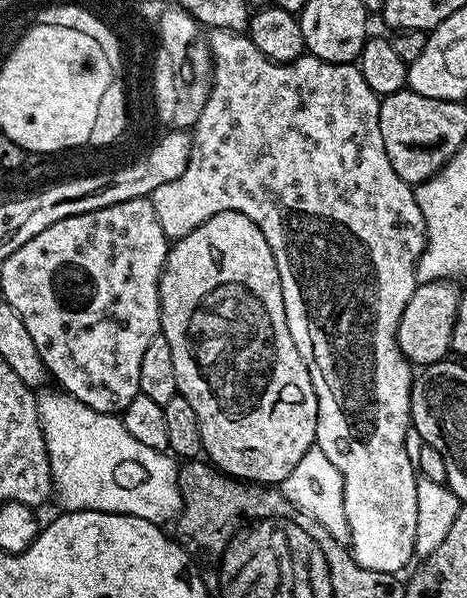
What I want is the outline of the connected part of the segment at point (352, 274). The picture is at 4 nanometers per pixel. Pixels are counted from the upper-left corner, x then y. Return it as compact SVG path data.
M211 30L209 35L210 47L208 43L208 54L212 60L212 78L208 83L210 92L204 101L204 111L200 113L200 117L192 128L190 160L184 169L184 173L180 173L180 177L176 177L176 181L168 181L168 185L160 185L160 189L156 189L149 195L150 204L156 209L156 217L164 229L167 240L170 241L182 239L188 233L192 233L192 229L204 225L204 221L216 217L216 213L224 213L225 211L239 211L240 213L244 213L244 217L248 217L252 220L260 229L260 233L264 233L264 237L272 249L272 257L276 257L276 269L280 273L280 285L284 293L284 309L286 310L286 320L288 321L288 333L292 333L292 341L296 345L296 349L300 353L300 357L304 361L304 365L312 377L312 385L314 386L314 392L318 398L316 446L322 450L324 457L328 457L328 461L332 461L332 465L336 465L336 469L340 473L342 484L344 485L344 513L348 521L348 529L350 530L348 543L352 548L354 560L364 569L372 569L376 573L398 575L402 573L402 570L404 570L406 566L408 566L407 568L411 566L410 558L416 555L416 548L418 545L418 480L420 478L419 472L416 470L415 460L412 458L412 451L406 448L406 434L409 436L412 431L412 424L410 422L410 386L414 383L415 372L412 370L412 364L409 363L407 359L402 358L402 350L398 344L398 326L400 325L400 317L404 313L404 305L408 305L412 293L419 285L418 258L421 257L422 251L426 248L426 222L424 221L424 213L420 213L420 205L414 196L415 188L411 186L411 184L405 183L400 177L400 173L396 173L396 169L392 169L392 161L388 161L388 153L384 149L384 137L380 137L380 105L382 104L382 100L380 96L368 86L368 81L364 81L364 77L360 73L358 66L354 63L329 63L309 53L301 55L296 61L292 61L291 63L273 63L271 59L264 57L264 53L260 53L260 49L256 49L256 45L251 41L249 34L236 31Z

